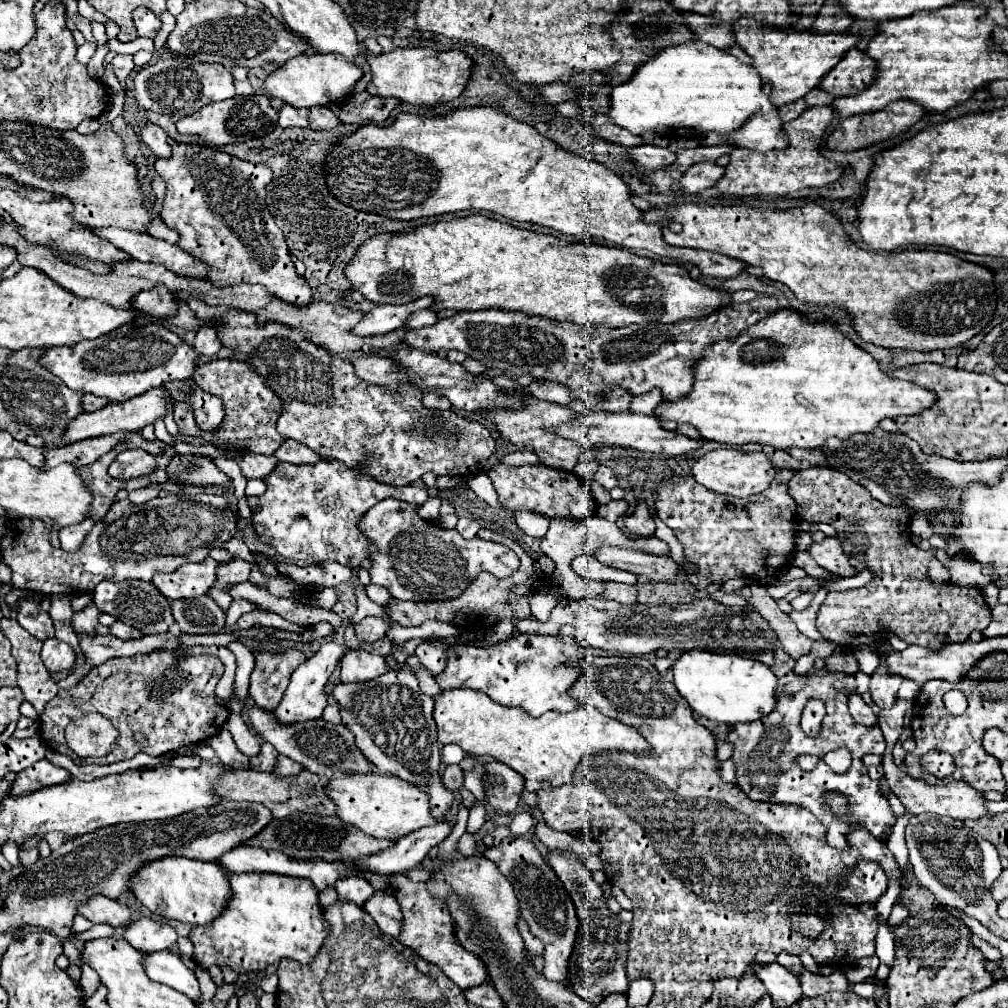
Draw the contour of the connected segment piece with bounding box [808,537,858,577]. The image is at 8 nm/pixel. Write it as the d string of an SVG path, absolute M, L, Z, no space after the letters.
M826 537L822 543L812 543L808 551L816 559L816 563L828 569L830 573L836 573L840 577L858 575L858 571L850 565L848 555L844 555L844 549L840 547L840 541L836 537Z

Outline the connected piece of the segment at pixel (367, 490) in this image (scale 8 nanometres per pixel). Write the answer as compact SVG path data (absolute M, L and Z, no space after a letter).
M320 459L312 465L278 463L276 469L262 479L266 493L248 497L252 509L252 525L262 543L274 547L282 559L320 563L334 559L342 565L360 567L370 557L372 541L360 531L360 519L382 499L394 497L408 505L420 507L432 495L426 487L392 487L376 481L362 471L362 465L348 467L340 461Z

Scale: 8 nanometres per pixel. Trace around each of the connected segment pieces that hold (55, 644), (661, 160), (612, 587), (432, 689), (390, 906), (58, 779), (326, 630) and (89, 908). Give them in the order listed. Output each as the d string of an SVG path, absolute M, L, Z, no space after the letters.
M48 639L42 645L42 661L48 671L64 671L74 665L74 651L70 645L58 641L58 639Z
M656 145L632 147L630 157L636 167L644 167L644 169L664 169L666 165L676 161L676 153L664 147L656 147Z
M600 581L604 593L602 599L610 599L610 601L618 601L624 605L634 605L636 603L636 587L634 585L626 585L626 583L616 583L616 581Z
M420 669L418 673L416 673L416 677L418 677L418 681L420 681L420 687L422 687L422 691L426 693L426 695L430 695L430 697L436 697L436 695L440 695L440 687L436 685L436 681L434 681L434 677L426 671L426 669Z
M376 891L366 903L364 909L374 917L380 931L392 937L398 937L402 931L402 911L394 895Z
M42 759L18 773L18 777L10 789L10 795L12 797L26 795L26 793L32 793L32 791L38 791L44 787L52 787L56 783L64 783L68 779L72 779L72 775L66 769L60 769L60 767L52 765L48 759Z
M318 623L318 625L310 627L302 635L302 643L310 643L310 641L316 641L316 639L324 639L324 637L330 637L332 633L334 633L334 627L330 623Z
M102 895L90 897L78 907L78 913L82 913L92 923L108 923L112 927L126 927L132 923L132 911L126 905Z

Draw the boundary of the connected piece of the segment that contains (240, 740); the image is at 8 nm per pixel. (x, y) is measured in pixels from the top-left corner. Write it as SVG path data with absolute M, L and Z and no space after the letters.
M230 713L228 721L224 723L224 729L228 729L228 731L232 733L238 749L240 749L244 755L248 755L248 757L258 755L261 745L238 713Z

